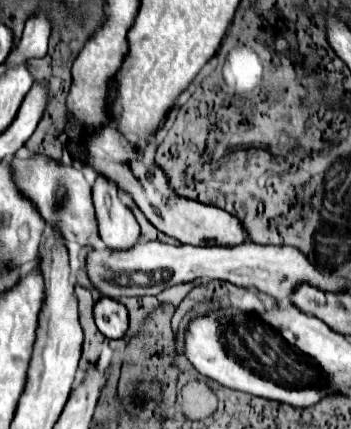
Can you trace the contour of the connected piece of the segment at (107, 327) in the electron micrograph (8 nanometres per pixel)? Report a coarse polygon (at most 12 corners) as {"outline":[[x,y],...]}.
{"outline":[[103,296],[95,302],[95,324],[109,340],[129,330],[129,312]]}

